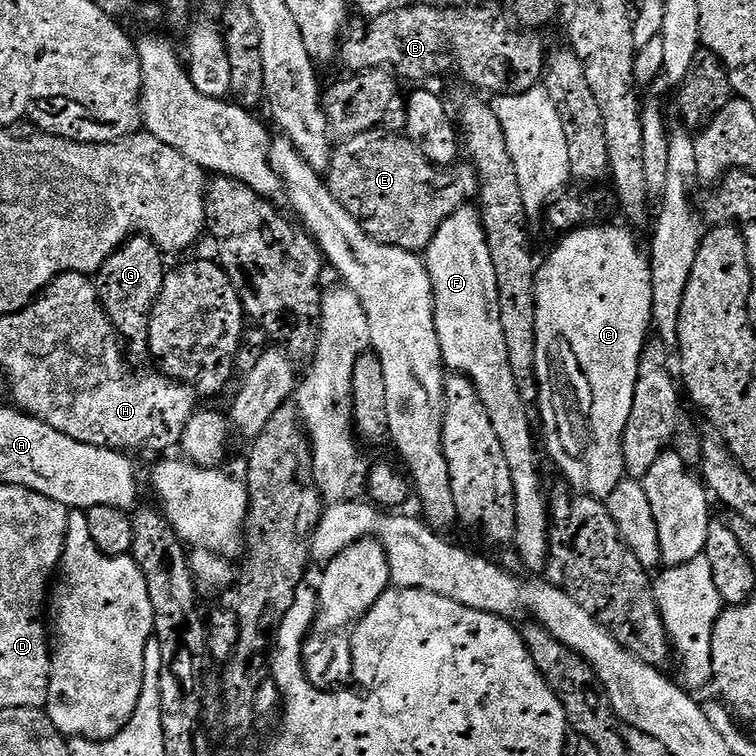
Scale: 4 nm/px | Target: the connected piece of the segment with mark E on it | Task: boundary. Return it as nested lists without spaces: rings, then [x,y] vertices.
[[[373,130],[371,132],[364,132],[361,136],[349,136],[343,142],[344,145],[337,147],[332,154],[332,164],[328,167],[326,173],[326,183],[332,196],[342,206],[346,206],[346,210],[350,214],[354,214],[354,218],[359,220],[362,227],[378,242],[389,244],[390,246],[398,246],[404,252],[414,252],[417,254],[423,253],[430,246],[430,242],[434,238],[434,234],[438,230],[438,226],[442,226],[442,222],[446,222],[446,218],[450,218],[450,214],[454,214],[454,210],[465,207],[475,197],[472,191],[472,176],[468,176],[468,172],[454,172],[459,188],[456,192],[452,192],[452,196],[448,196],[448,192],[440,192],[440,196],[432,196],[432,180],[436,180],[436,176],[432,176],[432,170],[435,164],[426,159],[422,153],[411,143],[411,141],[404,134],[399,131],[396,132],[380,132],[381,130]]]

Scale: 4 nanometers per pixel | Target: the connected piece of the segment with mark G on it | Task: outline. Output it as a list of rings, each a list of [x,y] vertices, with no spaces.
[[[139,234],[131,237],[128,243],[121,244],[99,272],[95,273],[94,283],[100,293],[110,322],[116,327],[121,341],[126,345],[126,352],[133,361],[149,355],[148,339],[150,338],[151,311],[162,290],[166,273],[165,253],[149,236]]]

